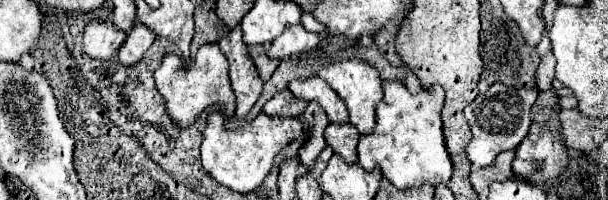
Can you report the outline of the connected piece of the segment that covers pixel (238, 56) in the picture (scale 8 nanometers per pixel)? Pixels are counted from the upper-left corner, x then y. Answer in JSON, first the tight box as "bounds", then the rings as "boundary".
{"bounds":[218,26,264,120],"boundary":[[[236,26],[226,38],[222,38],[218,46],[230,62],[230,82],[236,94],[236,118],[244,120],[244,116],[252,110],[258,96],[262,94],[264,82],[260,80],[256,66],[248,56],[240,26]]]}

